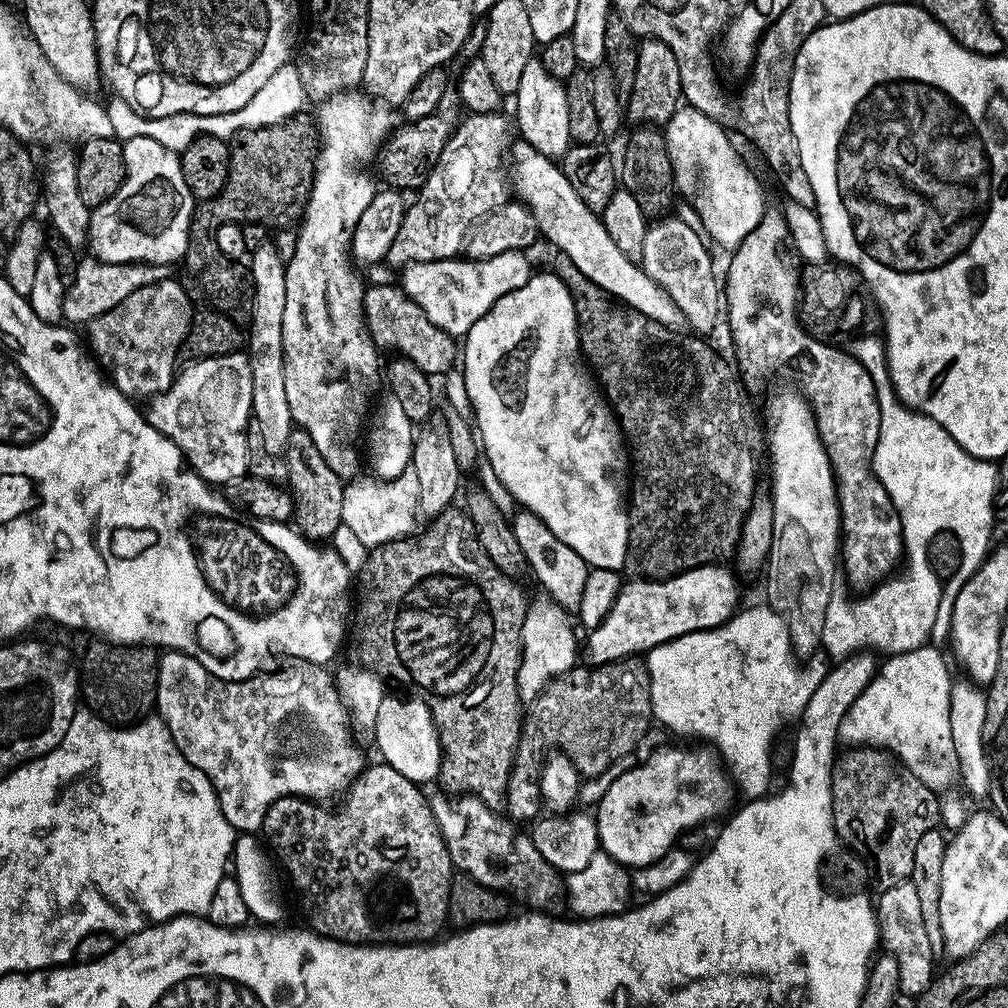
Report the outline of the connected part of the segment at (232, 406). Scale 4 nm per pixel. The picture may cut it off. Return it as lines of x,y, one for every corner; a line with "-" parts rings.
247,351
206,356
192,362
189,368
181,367
172,387
160,396
151,397
148,406
146,415
150,423
178,446
188,467
209,484
227,486
249,475
252,371

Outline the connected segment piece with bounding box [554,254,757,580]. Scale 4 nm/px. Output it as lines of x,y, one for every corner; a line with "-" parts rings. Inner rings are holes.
563,254
555,257
555,275
563,280
565,286
570,290
572,301
576,307
576,323
580,326
580,350
584,354
584,359
590,365
607,401
612,406
612,411
620,426
627,443
630,445
630,503
628,504
628,563
629,569
633,568
637,577
645,580
665,580
670,576
676,576
680,572
690,571
694,567
702,567
704,564
717,564
731,561
736,554
736,548
740,545
740,535
744,529
744,520
748,517
748,512
752,508
752,502
757,495
756,492
756,464
750,446
746,442
746,426
743,422
743,408
746,405
745,399
740,398
740,386
736,382
737,373
733,365
723,360
712,348
707,348
700,340
694,340
688,336
682,341
676,337
677,333
671,328
662,326
646,314
628,307
627,304
620,303
619,300
603,292
597,284
590,282
570,262
570,258
-
614,368
620,368
622,374
618,376
628,376
620,384
614,382

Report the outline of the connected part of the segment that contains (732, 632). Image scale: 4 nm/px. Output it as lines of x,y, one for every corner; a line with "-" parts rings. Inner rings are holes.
761,602
753,608
743,608
719,628
686,633
648,650
646,663
655,723
663,726
669,733
697,736
700,739
697,741
707,742
720,753
739,795
741,792
748,800
759,800
769,795
773,787
773,751
780,723
787,716
795,717
804,711
806,702
810,702
814,690
828,673
829,665
824,664
825,657
820,654
801,663
792,651
786,622
767,603

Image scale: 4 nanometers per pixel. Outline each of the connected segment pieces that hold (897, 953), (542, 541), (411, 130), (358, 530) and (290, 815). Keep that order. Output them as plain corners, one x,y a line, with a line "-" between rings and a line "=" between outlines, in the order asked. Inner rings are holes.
911,879
903,880
883,889
875,901
876,918
880,926
880,944
887,955
898,962
898,982
901,993
906,997
921,996
933,982
932,952
930,934
926,934
926,918
922,918
922,905
918,899
918,890
=
520,510
511,517
510,523
514,530
514,538
518,538
518,546
522,546
525,565
530,572
532,568
537,582
545,588
541,589
563,608
579,609
582,586
586,586
586,578
590,571
589,564
581,556
574,554
574,550
570,550
570,546
566,546
566,542
562,542
562,538
558,538
558,534
554,534
554,530
550,530
550,526
546,526
546,522
538,518
538,514
=
456,88
448,89
443,95
439,109
426,118
400,125
389,135
380,151
380,172
393,189
407,192
418,190
424,184
428,173
445,149
446,142
462,118
464,107
=
409,467
398,478
390,481
391,486
380,486
384,488
375,488
372,484
352,484
349,483
344,489
342,498
342,518
343,527
352,531
352,536
360,544
365,544
365,549
371,550
377,548
380,544
388,544
392,540
399,540
407,537
412,528
412,518
418,512
418,474
=
377,762
377,764
369,763
353,780
346,793
348,804
342,805
337,812
331,812
323,803
306,800
302,796
283,796
281,800
275,800
269,806
268,813
264,815
263,839
266,844
268,839
267,847
271,849
274,856
276,851
275,859
277,861
280,859
284,863
293,886
300,891
304,912
312,923
309,924
311,931
329,936
332,940
340,940
344,944
423,944
435,941
441,935
440,927
448,920
448,891
452,885
454,869
450,854
446,850
446,842
440,833
440,826
432,813
432,805
420,792
423,792
421,785
410,782
410,778
402,778
402,774
398,774
398,770
394,770
389,764

